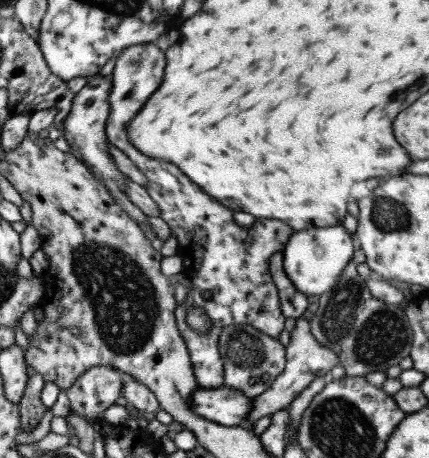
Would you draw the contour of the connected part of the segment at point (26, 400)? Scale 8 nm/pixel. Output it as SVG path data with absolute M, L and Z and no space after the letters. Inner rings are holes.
M26 365L26 385L24 385L24 393L18 402L18 413L20 413L20 427L22 430L30 433L38 424L38 420L43 412L47 410L40 402L40 391L44 384L44 379L32 367Z

